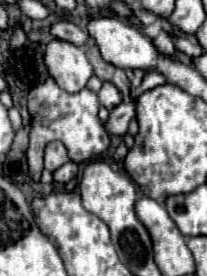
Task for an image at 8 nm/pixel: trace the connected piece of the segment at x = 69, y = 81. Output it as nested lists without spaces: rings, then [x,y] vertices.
[[[52,39],[46,47],[44,63],[58,87],[68,93],[78,93],[92,77],[92,65],[88,63],[84,49],[68,41]]]

